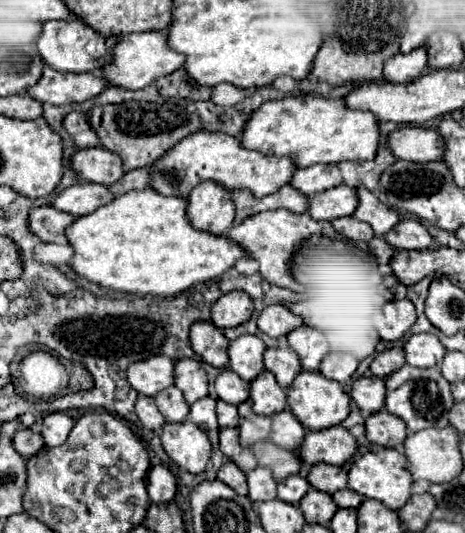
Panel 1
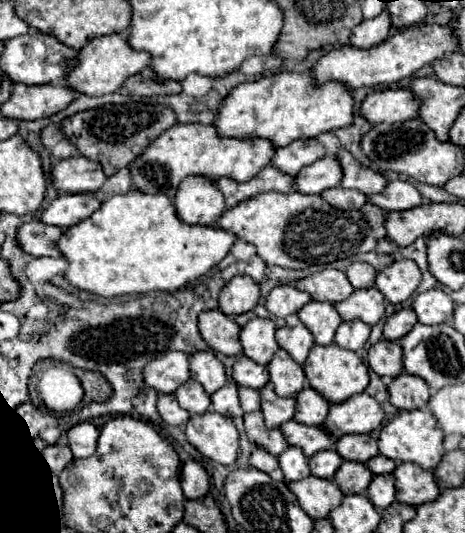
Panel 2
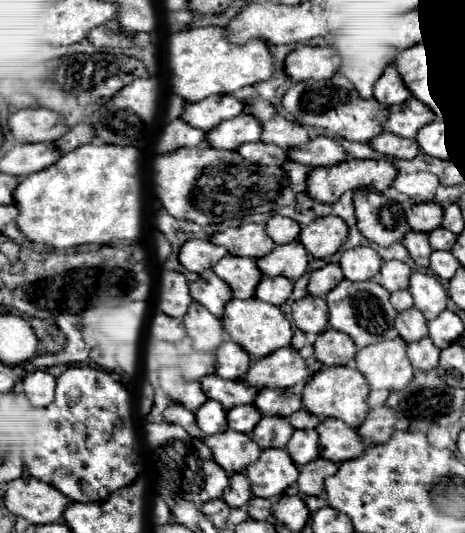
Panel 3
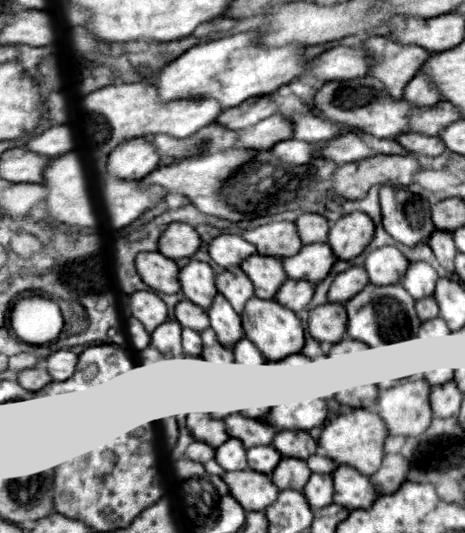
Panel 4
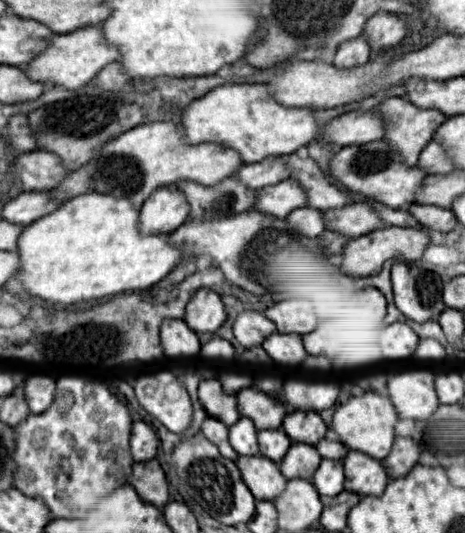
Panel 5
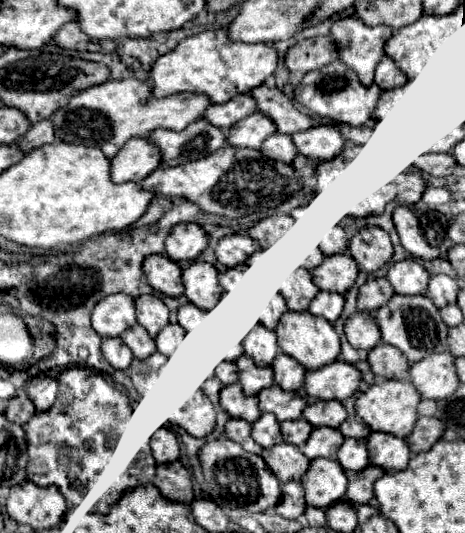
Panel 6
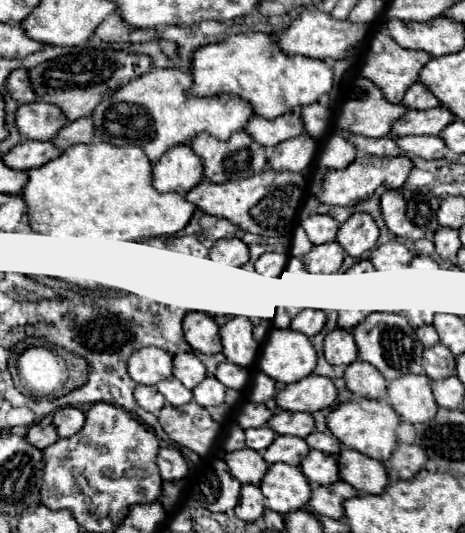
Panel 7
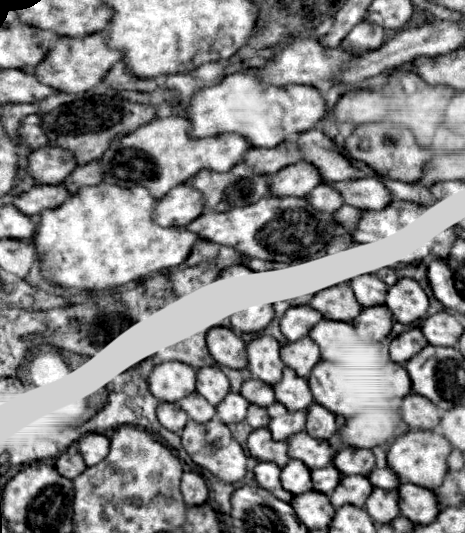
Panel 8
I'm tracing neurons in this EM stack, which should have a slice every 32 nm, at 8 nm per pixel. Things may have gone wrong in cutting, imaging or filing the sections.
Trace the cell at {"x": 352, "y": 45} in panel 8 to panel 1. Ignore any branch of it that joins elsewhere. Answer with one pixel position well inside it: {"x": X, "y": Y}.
{"x": 403, "y": 68}

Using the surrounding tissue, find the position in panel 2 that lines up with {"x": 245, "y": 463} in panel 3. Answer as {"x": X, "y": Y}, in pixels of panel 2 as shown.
{"x": 329, "y": 509}

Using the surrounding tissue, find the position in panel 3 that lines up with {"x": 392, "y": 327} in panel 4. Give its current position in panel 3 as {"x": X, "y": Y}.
{"x": 370, "y": 318}

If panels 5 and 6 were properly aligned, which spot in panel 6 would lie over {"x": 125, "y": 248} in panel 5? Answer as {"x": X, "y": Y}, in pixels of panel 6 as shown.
{"x": 101, "y": 192}

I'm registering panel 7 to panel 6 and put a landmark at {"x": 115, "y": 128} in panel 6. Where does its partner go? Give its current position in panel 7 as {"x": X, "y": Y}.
{"x": 161, "y": 126}

